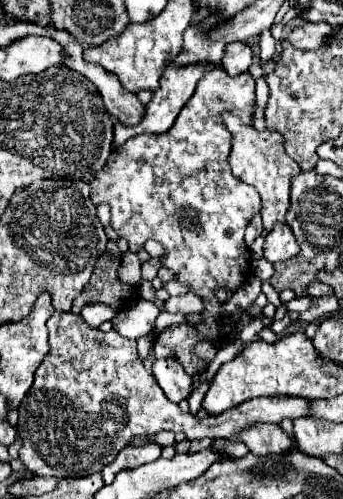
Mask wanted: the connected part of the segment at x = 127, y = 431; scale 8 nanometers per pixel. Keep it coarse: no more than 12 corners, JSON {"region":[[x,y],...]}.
{"region":[[55,313],[19,405],[37,477],[101,473],[135,437],[229,439],[309,413],[257,397],[205,419],[137,341]]}

